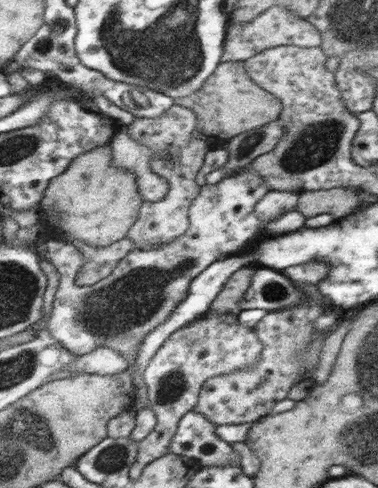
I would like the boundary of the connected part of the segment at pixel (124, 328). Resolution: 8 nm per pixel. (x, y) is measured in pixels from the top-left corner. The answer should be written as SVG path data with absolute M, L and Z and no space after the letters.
M243 171L238 175L226 177L216 185L206 184L199 199L192 204L190 215L192 227L180 239L165 246L153 249L135 249L121 258L114 273L97 284L85 286L78 283L79 271L86 263L84 254L70 241L45 234L37 240L37 250L57 268L60 274L59 286L54 300L54 309L50 316L49 330L53 337L60 340L76 356L95 352L103 346L118 350L123 356L130 356L135 348L165 324L172 314L188 299L193 281L208 270L212 264L227 256L243 250L259 234L259 203L268 193L267 183L257 171Z

